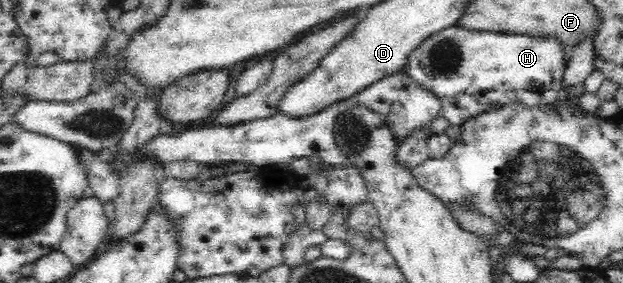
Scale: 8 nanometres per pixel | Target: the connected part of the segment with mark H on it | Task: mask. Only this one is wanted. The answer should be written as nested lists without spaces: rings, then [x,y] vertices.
[[[453,26],[440,30],[438,33],[425,37],[416,49],[413,49],[407,57],[406,65],[402,72],[405,73],[409,81],[416,86],[420,86],[424,90],[436,97],[440,102],[439,116],[447,119],[452,125],[462,125],[468,118],[474,117],[481,111],[487,110],[489,106],[501,106],[512,102],[522,102],[528,105],[553,104],[558,100],[558,93],[564,87],[564,73],[566,71],[567,61],[564,58],[566,48],[562,47],[553,37],[530,37],[514,33],[494,33],[481,32],[480,30],[466,29],[463,26]]]

